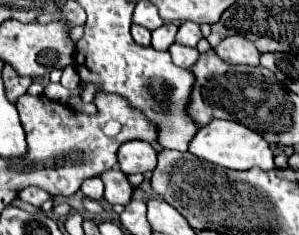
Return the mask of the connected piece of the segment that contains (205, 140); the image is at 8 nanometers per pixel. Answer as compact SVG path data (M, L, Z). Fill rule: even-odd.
M213 120L211 124L199 128L199 132L193 136L189 144L189 152L199 156L201 160L207 160L217 166L225 166L231 170L249 170L249 168L261 168L261 170L271 170L273 164L273 152L269 144L259 136L257 132L229 120Z

